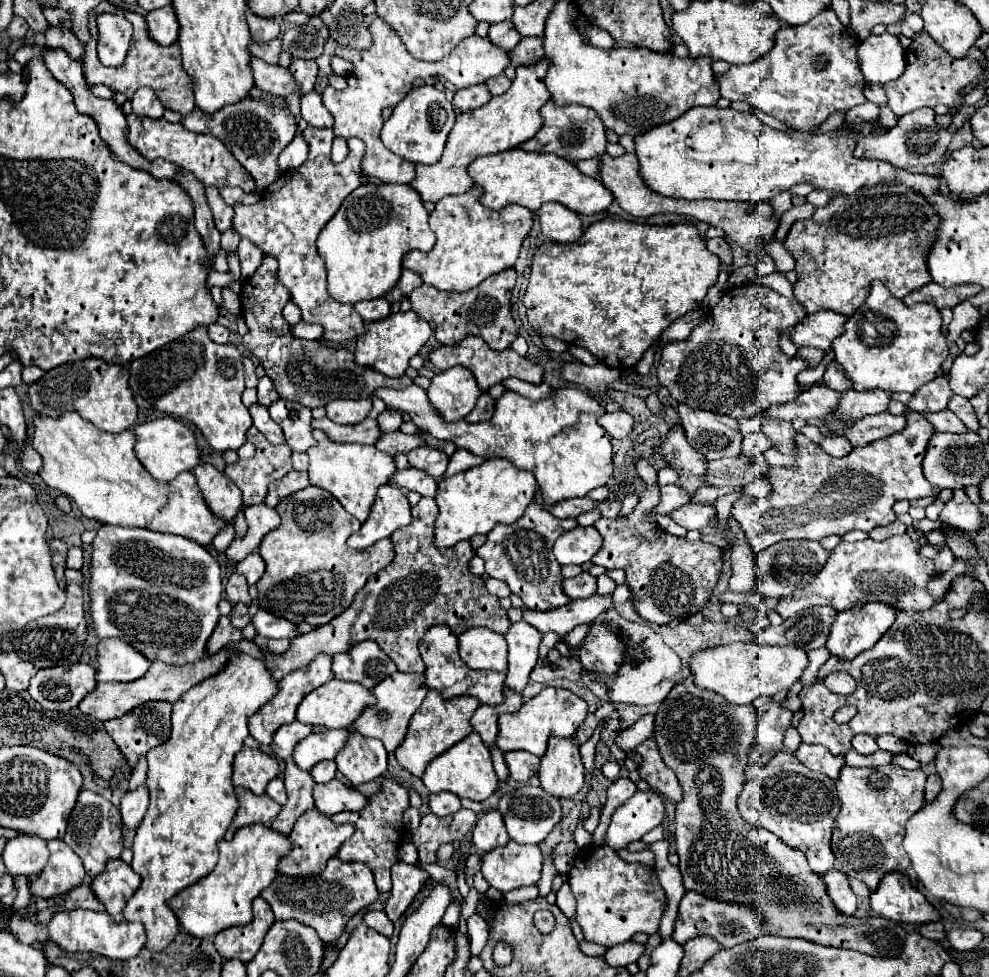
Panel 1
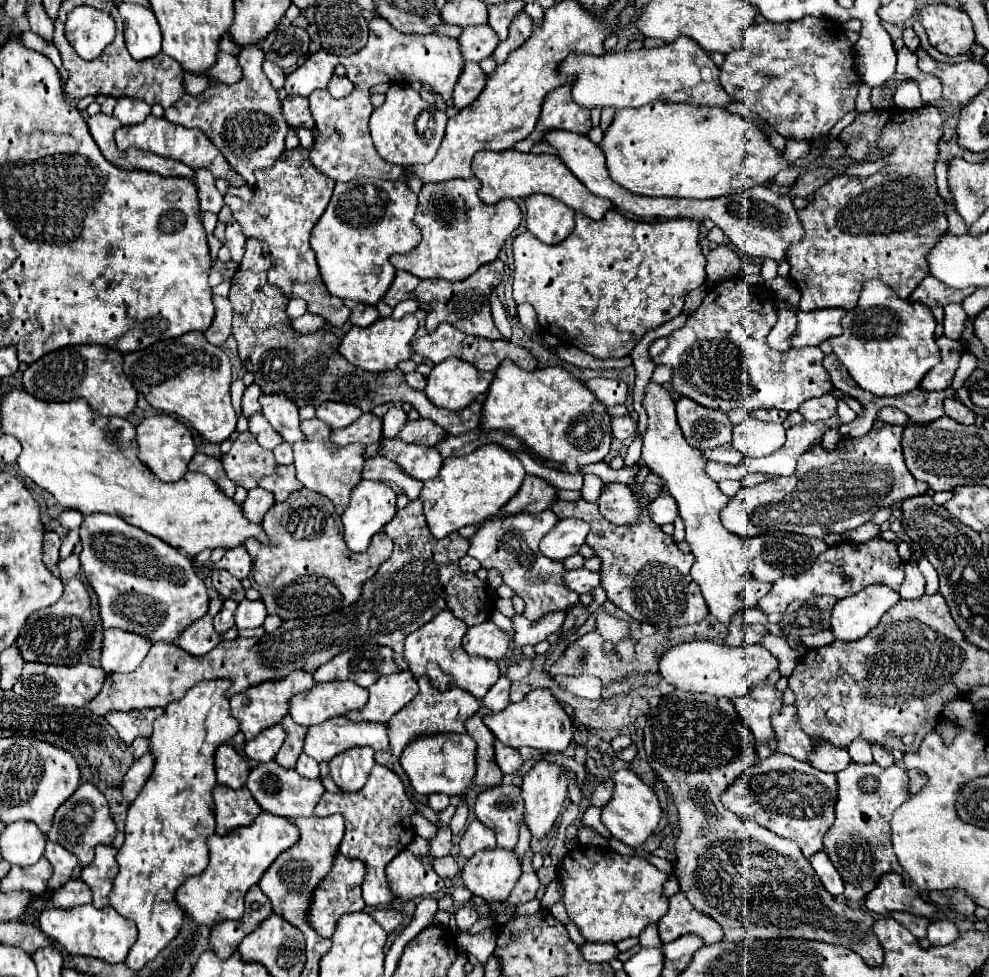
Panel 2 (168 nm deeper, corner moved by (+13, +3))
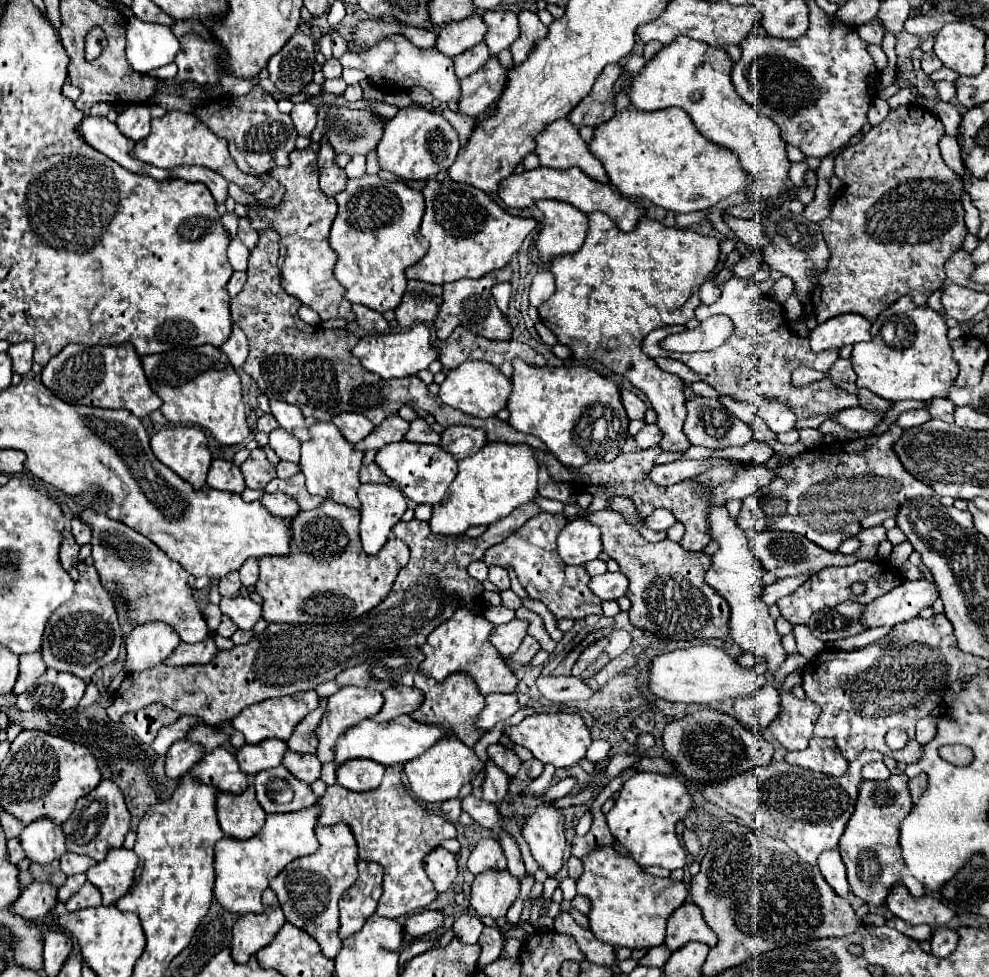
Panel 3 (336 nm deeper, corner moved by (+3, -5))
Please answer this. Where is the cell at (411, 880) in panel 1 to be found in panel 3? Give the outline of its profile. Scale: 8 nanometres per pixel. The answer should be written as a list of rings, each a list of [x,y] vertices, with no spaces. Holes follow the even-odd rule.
[[[439,846],[431,854],[427,854],[427,858],[423,860],[423,870],[431,878],[435,890],[441,894],[441,892],[445,892],[453,884],[453,880],[457,876],[455,854],[447,852],[445,848]]]

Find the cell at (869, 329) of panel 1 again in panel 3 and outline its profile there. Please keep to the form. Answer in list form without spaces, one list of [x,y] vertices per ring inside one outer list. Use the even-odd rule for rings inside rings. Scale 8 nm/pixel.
[[[901,296],[897,302],[893,302],[879,314],[879,318],[871,326],[871,340],[853,344],[851,362],[853,362],[853,370],[857,374],[857,386],[867,388],[873,394],[877,394],[889,402],[899,402],[899,400],[927,402],[935,396],[947,396],[947,392],[957,376],[957,362],[951,358],[951,346],[947,340],[945,320],[929,306],[915,306],[909,296]]]

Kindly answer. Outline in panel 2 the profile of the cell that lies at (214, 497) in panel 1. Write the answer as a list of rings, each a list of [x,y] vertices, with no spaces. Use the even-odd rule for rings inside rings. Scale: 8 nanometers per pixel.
[[[195,454],[191,464],[189,464],[189,470],[191,472],[201,472],[201,474],[207,474],[209,478],[213,478],[213,482],[217,482],[221,486],[221,490],[225,490],[225,494],[233,496],[237,486],[227,478],[225,470],[223,470],[223,464],[219,458],[213,458],[213,456],[207,456],[207,454]]]

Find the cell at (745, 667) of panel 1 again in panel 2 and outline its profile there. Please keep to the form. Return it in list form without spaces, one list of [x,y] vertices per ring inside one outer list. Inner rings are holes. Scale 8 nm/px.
[[[693,640],[671,646],[659,658],[659,676],[677,690],[701,692],[725,698],[745,696],[753,686],[763,682],[779,666],[777,658],[765,650],[761,644],[729,648],[725,644],[715,644],[709,640]]]

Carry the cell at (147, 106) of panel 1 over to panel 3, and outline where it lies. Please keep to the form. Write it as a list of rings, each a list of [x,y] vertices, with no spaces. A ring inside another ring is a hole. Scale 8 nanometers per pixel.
[[[145,104],[129,106],[125,112],[119,114],[117,128],[133,142],[147,138],[151,132],[151,108]]]

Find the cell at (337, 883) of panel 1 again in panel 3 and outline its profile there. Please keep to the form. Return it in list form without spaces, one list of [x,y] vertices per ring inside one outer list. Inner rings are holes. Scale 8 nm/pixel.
[[[359,860],[357,868],[359,868],[357,882],[339,900],[341,940],[355,934],[363,926],[363,922],[375,912],[377,900],[381,896],[383,868],[375,862],[365,862],[365,860]]]

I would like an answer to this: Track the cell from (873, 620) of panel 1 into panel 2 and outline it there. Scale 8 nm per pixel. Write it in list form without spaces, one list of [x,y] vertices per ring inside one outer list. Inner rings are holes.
[[[873,584],[849,598],[841,598],[831,614],[831,632],[843,642],[863,638],[899,600],[899,592],[885,584]]]

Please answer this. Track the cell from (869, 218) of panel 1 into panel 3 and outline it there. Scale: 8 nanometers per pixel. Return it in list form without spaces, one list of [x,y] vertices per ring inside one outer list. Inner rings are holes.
[[[901,106],[889,112],[881,124],[873,126],[859,143],[835,156],[834,174],[843,182],[843,189],[835,196],[831,214],[819,222],[831,250],[827,270],[823,270],[811,294],[819,324],[845,312],[861,314],[873,322],[899,296],[909,294],[917,306],[923,306],[943,286],[943,266],[967,234],[959,196],[963,182],[941,158],[939,140],[943,134],[943,122],[933,112],[917,106]]]

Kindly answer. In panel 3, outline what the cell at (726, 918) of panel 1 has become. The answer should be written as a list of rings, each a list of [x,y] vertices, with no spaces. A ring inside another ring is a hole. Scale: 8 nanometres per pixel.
[[[685,902],[669,918],[665,944],[671,952],[675,952],[675,950],[679,950],[681,946],[685,946],[687,942],[693,942],[693,940],[705,942],[707,946],[717,944],[715,932],[705,924],[703,912],[699,912],[699,908],[695,904]]]

